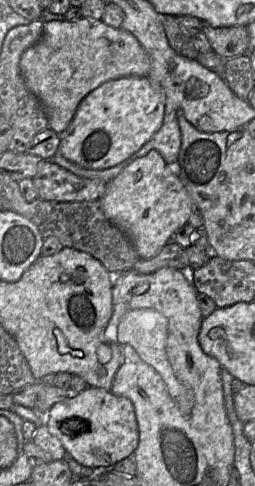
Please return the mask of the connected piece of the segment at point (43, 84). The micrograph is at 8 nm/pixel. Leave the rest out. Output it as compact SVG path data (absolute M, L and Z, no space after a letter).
M82 17L77 21L44 22L40 39L22 54L19 67L25 85L44 106L49 128L62 134L90 92L110 80L148 76L151 61L132 33Z

